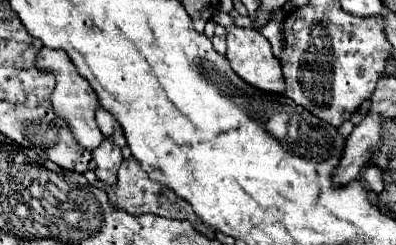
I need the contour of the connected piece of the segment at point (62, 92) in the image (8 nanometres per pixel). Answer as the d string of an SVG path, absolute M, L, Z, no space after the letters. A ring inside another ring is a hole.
M41 47L39 55L35 57L35 65L43 71L49 71L53 73L57 85L55 85L55 91L51 95L51 105L53 105L53 111L57 113L57 117L61 117L71 135L85 147L85 149L95 149L101 139L103 139L103 133L99 131L97 127L97 121L95 121L95 105L99 105L97 101L97 95L93 93L93 87L89 85L89 81L85 81L85 77L81 77L73 65L73 61L69 59L67 53L61 53L61 51L51 51L47 47Z

